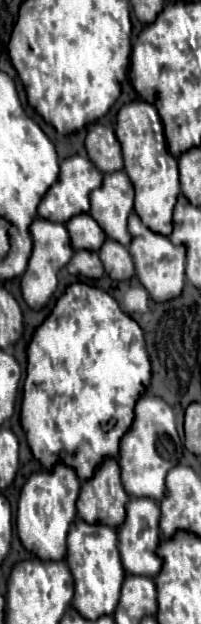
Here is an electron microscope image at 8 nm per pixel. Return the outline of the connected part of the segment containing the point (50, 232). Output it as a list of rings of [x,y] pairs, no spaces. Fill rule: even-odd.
[[[36,217],[34,223],[30,225],[30,235],[32,235],[32,243],[34,243],[34,251],[28,263],[26,273],[22,275],[20,287],[22,287],[22,297],[24,301],[32,307],[32,309],[42,309],[48,305],[52,293],[56,291],[58,285],[58,271],[70,261],[70,257],[74,255],[74,249],[70,245],[70,237],[68,231],[62,223],[50,223],[48,219]]]

